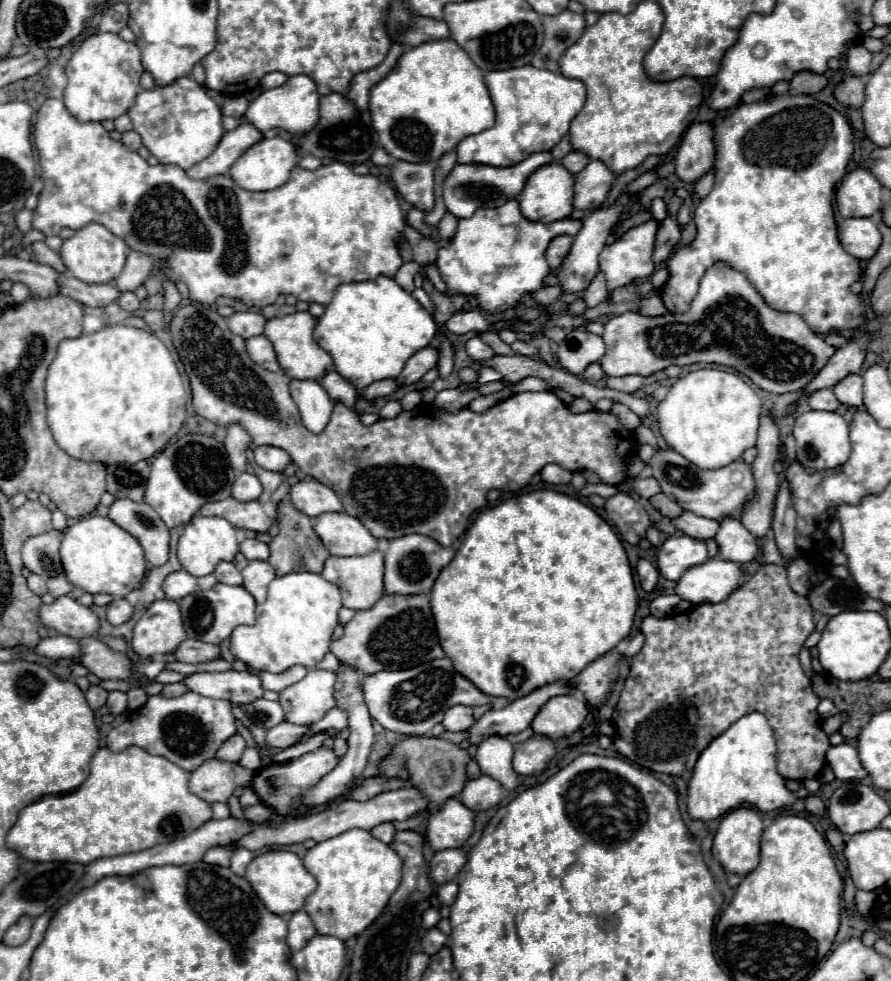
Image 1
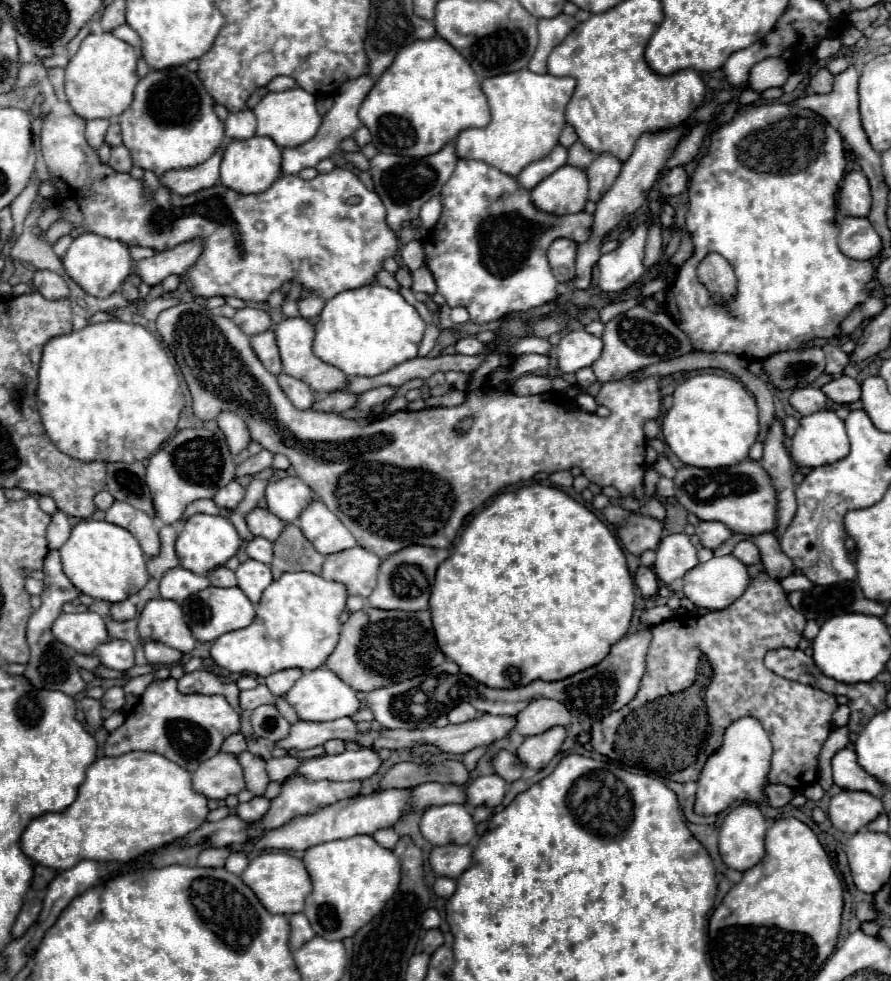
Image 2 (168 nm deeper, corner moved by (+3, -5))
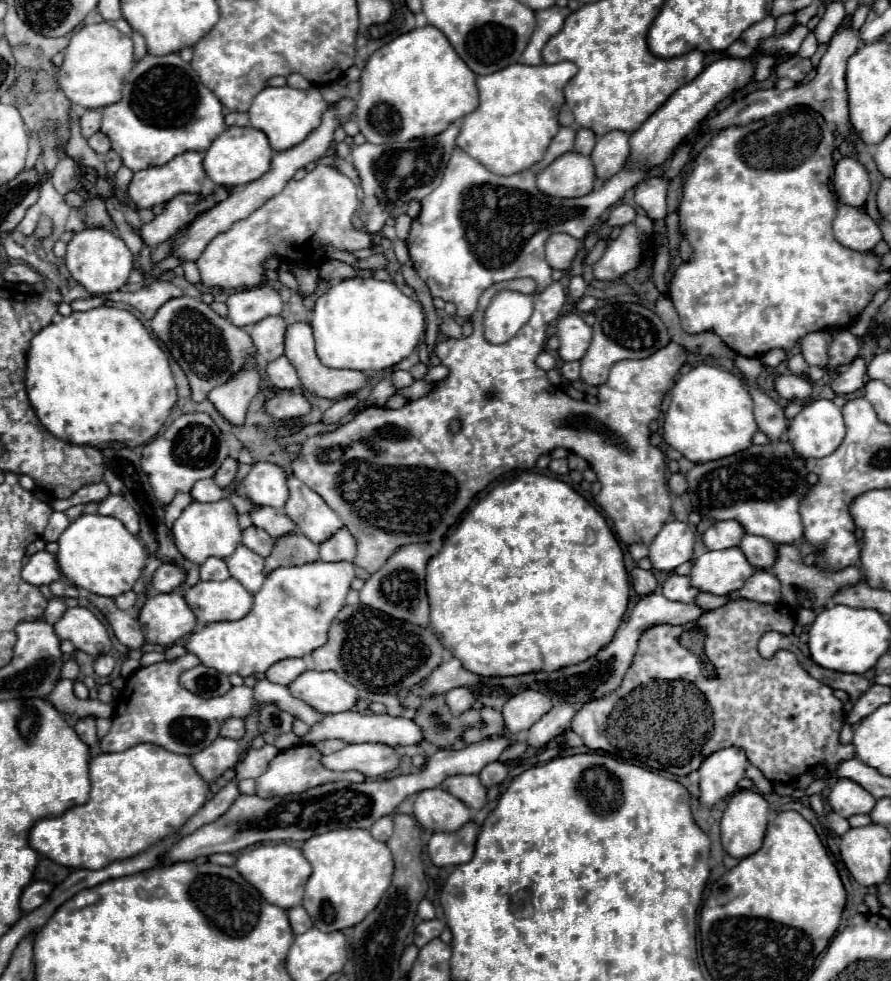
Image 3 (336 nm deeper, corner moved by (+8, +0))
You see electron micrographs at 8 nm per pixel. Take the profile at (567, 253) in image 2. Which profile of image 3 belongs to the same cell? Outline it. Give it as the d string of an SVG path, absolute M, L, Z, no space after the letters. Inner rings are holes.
M565 233L551 235L545 245L545 259L553 269L565 271L565 269L569 269L579 247L581 247L581 241L573 239L571 235L565 235Z

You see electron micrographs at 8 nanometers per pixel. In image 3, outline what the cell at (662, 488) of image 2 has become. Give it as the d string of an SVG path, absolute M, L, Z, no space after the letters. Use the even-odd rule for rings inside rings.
M673 473L673 475L669 477L667 485L669 485L669 489L671 489L675 495L683 495L683 493L687 491L687 481L685 481L685 477L683 477L681 473Z

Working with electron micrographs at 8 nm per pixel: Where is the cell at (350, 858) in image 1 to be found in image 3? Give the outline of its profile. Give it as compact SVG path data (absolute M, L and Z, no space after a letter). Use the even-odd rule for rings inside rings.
M337 829L307 839L301 847L313 873L305 885L303 907L319 931L343 931L353 927L377 907L391 885L393 857L385 843L371 837L367 829Z

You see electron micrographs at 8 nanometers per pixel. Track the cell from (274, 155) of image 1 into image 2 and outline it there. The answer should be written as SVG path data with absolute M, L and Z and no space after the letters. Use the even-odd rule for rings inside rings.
M252 136L246 140L232 140L222 152L222 164L220 164L220 182L226 188L232 188L242 194L254 194L264 192L270 188L274 180L280 176L280 162L282 162L282 150L274 144L270 138Z

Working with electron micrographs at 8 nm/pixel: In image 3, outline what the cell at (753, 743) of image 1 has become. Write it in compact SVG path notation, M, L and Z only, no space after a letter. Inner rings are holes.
M727 747L709 755L699 767L699 803L703 807L713 807L723 801L737 789L737 783L745 777L747 767L749 761L741 747Z

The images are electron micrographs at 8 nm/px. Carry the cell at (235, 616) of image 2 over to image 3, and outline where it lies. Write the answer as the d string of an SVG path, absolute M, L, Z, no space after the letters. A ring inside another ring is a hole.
M233 577L221 583L199 581L189 587L183 597L195 613L199 625L243 619L253 605L253 595L247 593L245 587Z

